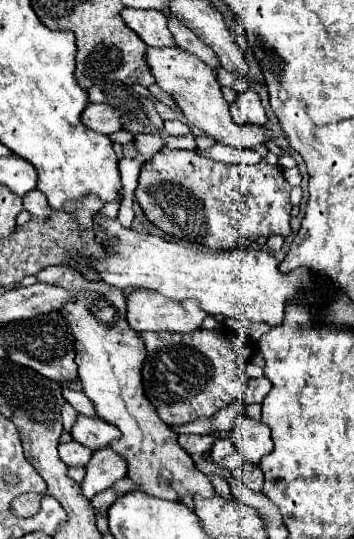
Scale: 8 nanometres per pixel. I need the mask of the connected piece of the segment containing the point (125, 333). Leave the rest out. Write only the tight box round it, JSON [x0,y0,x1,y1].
[36,264,216,502]

